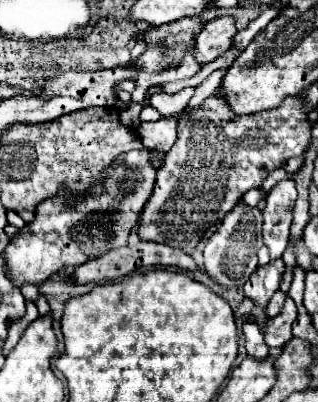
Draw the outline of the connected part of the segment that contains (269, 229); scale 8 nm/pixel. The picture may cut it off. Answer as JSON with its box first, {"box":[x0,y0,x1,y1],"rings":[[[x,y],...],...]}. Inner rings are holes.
{"box":[262,180,296,260],"rings":[[[292,180],[278,182],[266,198],[262,210],[262,240],[268,246],[272,260],[282,258],[282,252],[288,246],[294,202],[296,186]]]}

